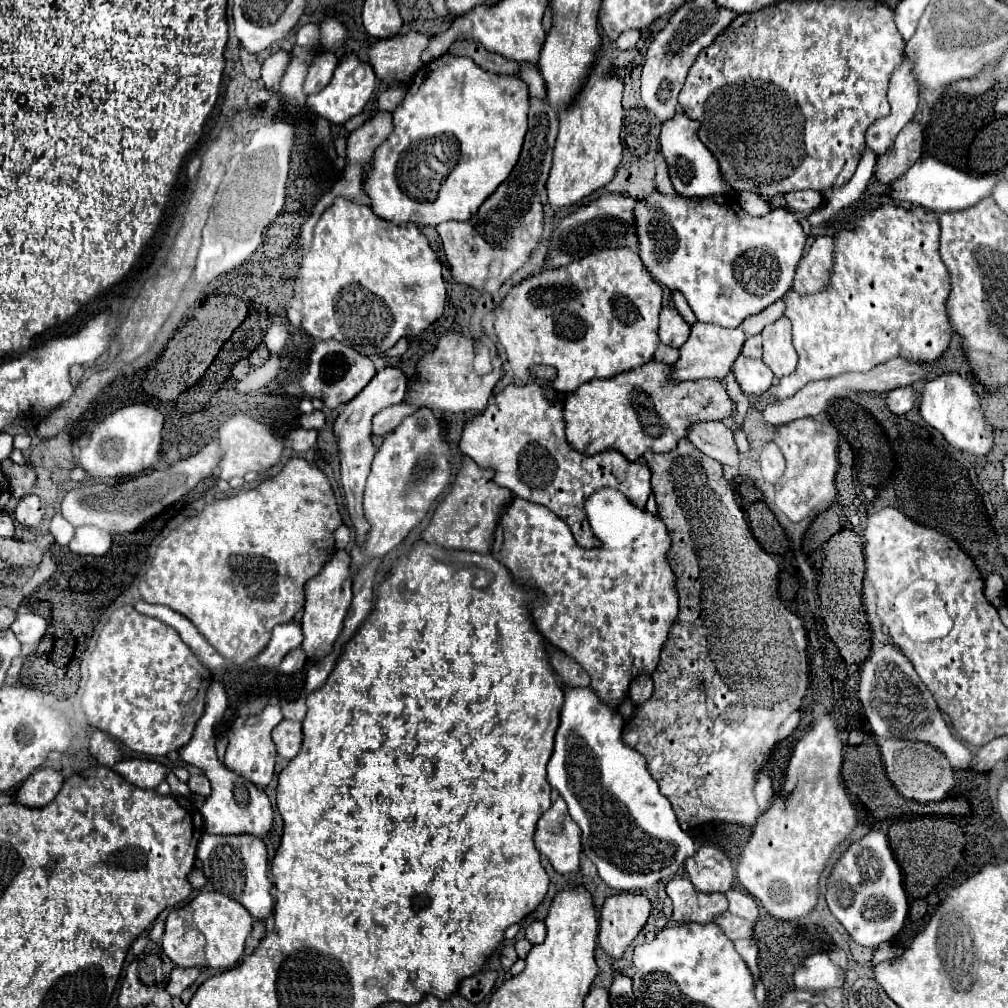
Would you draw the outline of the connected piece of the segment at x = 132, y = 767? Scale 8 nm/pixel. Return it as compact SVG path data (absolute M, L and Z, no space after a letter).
M124 759L124 761L118 761L112 769L132 785L144 787L144 789L158 787L162 781L166 781L166 775L168 775L166 765L148 761L148 759Z

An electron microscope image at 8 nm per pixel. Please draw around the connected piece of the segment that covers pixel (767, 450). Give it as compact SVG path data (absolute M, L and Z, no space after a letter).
M768 441L764 445L764 451L760 453L760 465L762 465L764 479L770 483L776 483L784 473L784 457L774 441Z

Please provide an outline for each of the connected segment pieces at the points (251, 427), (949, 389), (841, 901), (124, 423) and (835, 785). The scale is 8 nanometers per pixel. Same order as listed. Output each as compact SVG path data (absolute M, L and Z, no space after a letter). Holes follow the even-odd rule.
M234 415L230 417L220 429L218 429L218 439L224 449L224 459L220 461L220 477L222 479L232 479L236 475L244 477L248 471L254 473L264 473L272 465L276 465L282 457L284 450L284 439L274 435L271 429L258 421L254 421L248 415Z
M952 373L952 375L940 375L928 381L922 393L920 413L934 429L938 429L944 435L944 439L952 447L960 451L968 451L976 457L986 457L992 451L994 427L986 421L980 409L980 401L978 401L974 383L968 377Z
M870 831L840 855L826 883L826 903L850 937L864 947L878 947L898 935L908 915L908 897L884 833Z
M142 403L122 407L92 426L90 433L78 437L80 439L76 444L78 443L80 449L76 455L76 465L82 467L90 479L140 473L148 469L158 457L164 422L164 417L158 409ZM85 434L88 439L85 439Z
M822 703L814 705L814 725L810 731L796 743L794 755L788 765L786 783L779 792L779 797L773 797L772 805L764 815L760 815L754 833L748 845L742 851L738 863L738 881L740 885L762 903L762 907L778 917L778 919L798 919L810 913L816 907L818 899L818 879L828 861L834 853L836 845L840 845L858 825L858 813L852 807L848 793L842 785L840 765L842 765L842 749L844 743L840 739L840 731L834 725L834 719L824 711Z

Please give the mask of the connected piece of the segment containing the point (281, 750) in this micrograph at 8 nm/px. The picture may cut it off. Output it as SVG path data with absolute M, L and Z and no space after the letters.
M284 719L274 731L272 741L276 745L276 751L282 759L292 759L298 755L302 745L302 723L300 721L288 721Z

